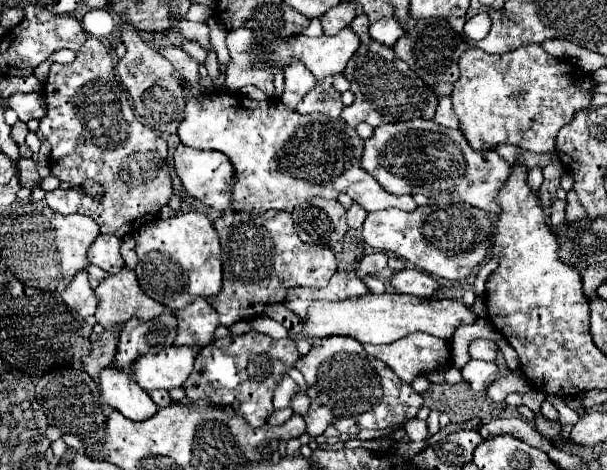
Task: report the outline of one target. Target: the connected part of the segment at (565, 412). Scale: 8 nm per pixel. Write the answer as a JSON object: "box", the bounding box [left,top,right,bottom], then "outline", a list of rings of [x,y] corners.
{"box":[546,395,579,438],"outline":[[[548,395],[546,400],[549,401],[558,411],[560,420],[559,422],[562,425],[562,431],[560,435],[564,438],[568,438],[572,426],[574,426],[575,423],[577,423],[579,420],[579,415],[577,415],[575,411],[566,406],[565,401],[560,397],[555,395]]]}

